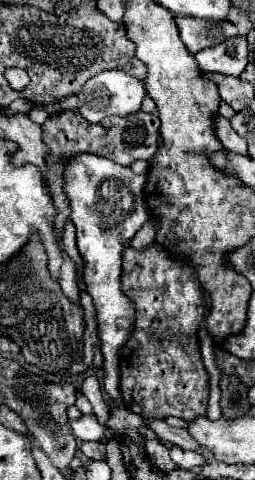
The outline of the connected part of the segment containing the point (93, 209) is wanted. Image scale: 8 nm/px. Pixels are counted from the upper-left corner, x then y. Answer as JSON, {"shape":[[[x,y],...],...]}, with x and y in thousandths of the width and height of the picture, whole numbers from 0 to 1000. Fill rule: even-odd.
{"shape":[[[306,323],[275,331],[251,352],[259,406],[275,415],[282,460],[298,469],[306,523],[329,540],[329,590],[376,644],[392,731],[408,744],[408,815],[416,823],[478,840],[471,819],[471,769],[463,731],[518,698],[525,685],[525,631],[478,606],[478,523],[486,510],[533,490],[533,481],[588,456],[588,431],[565,415],[565,365],[525,365],[510,348],[478,348],[431,331],[384,323]],[[494,665],[494,669],[478,669]],[[494,673],[494,677],[478,677]]]}

